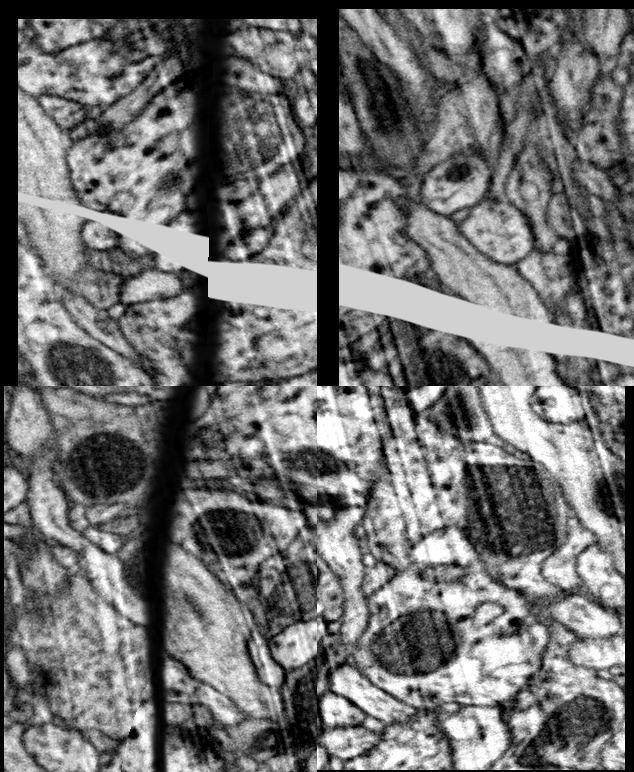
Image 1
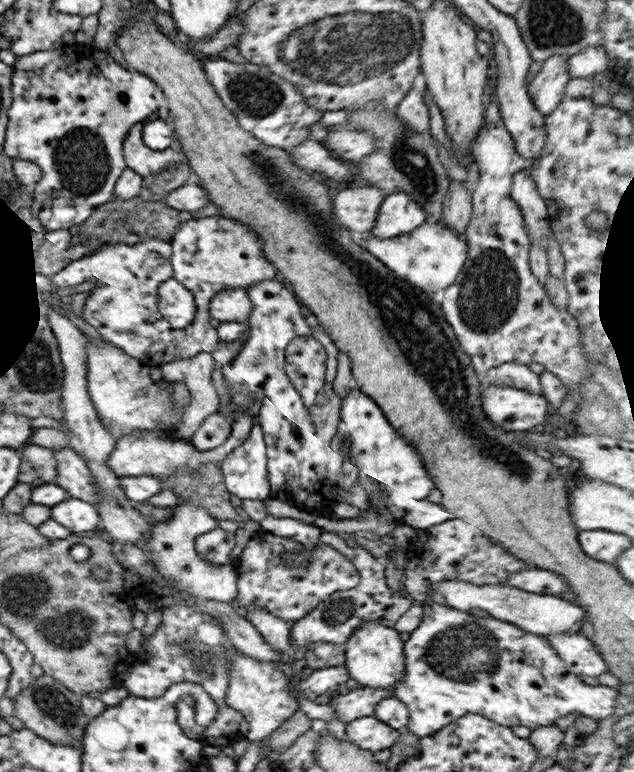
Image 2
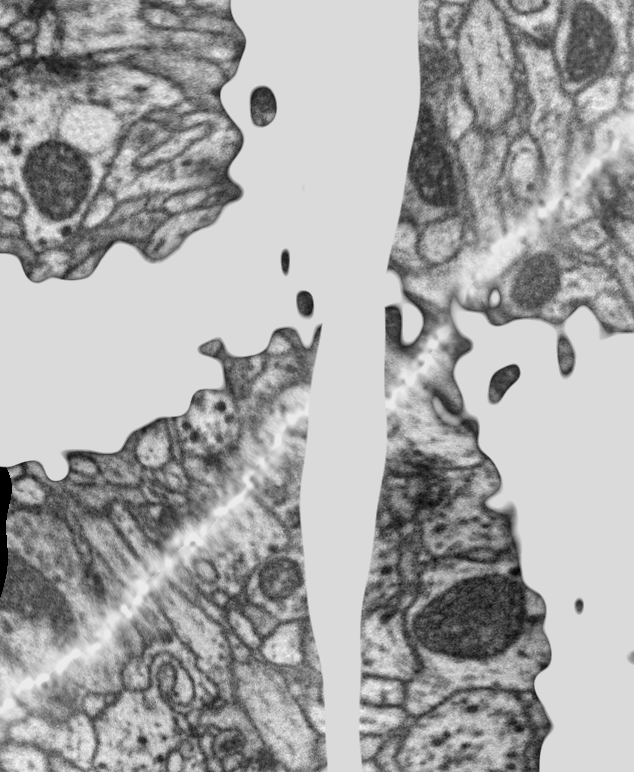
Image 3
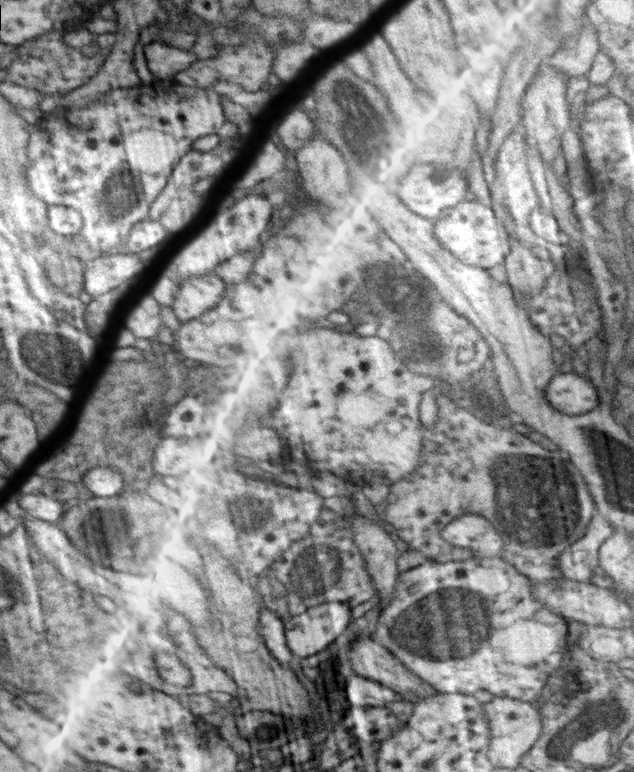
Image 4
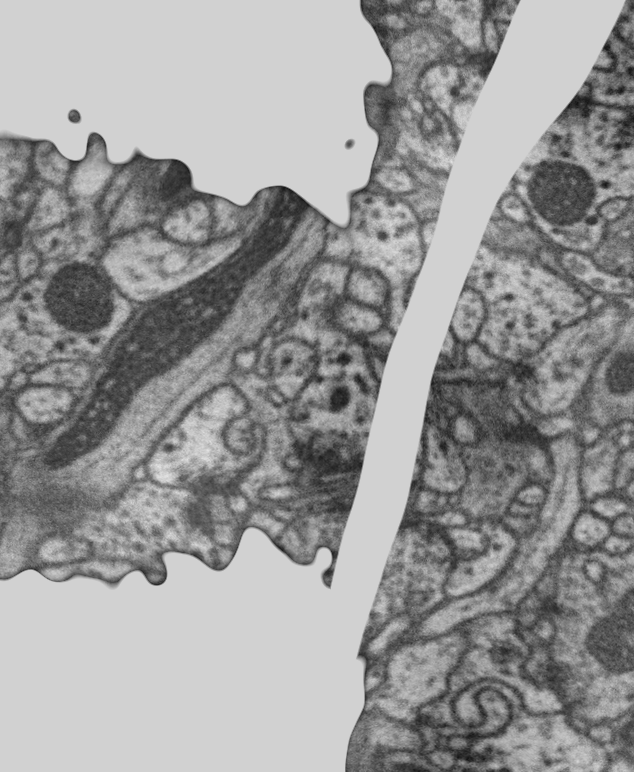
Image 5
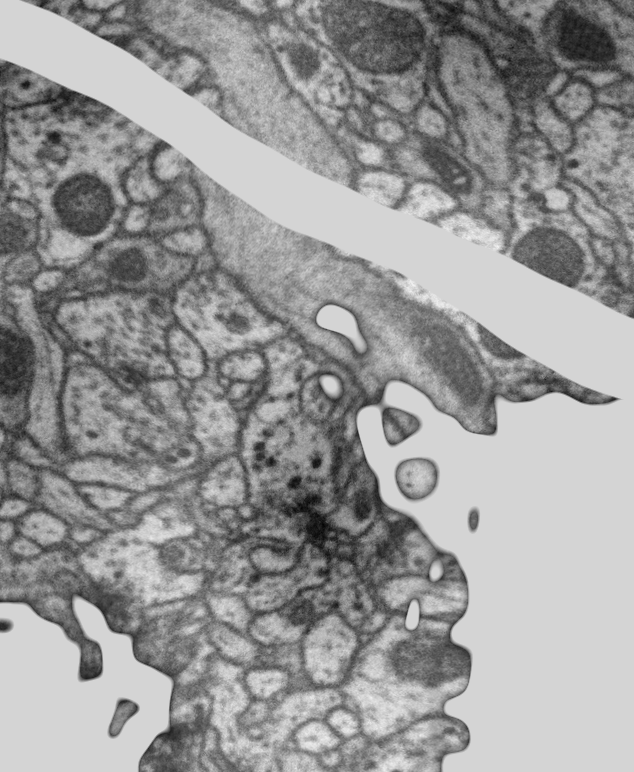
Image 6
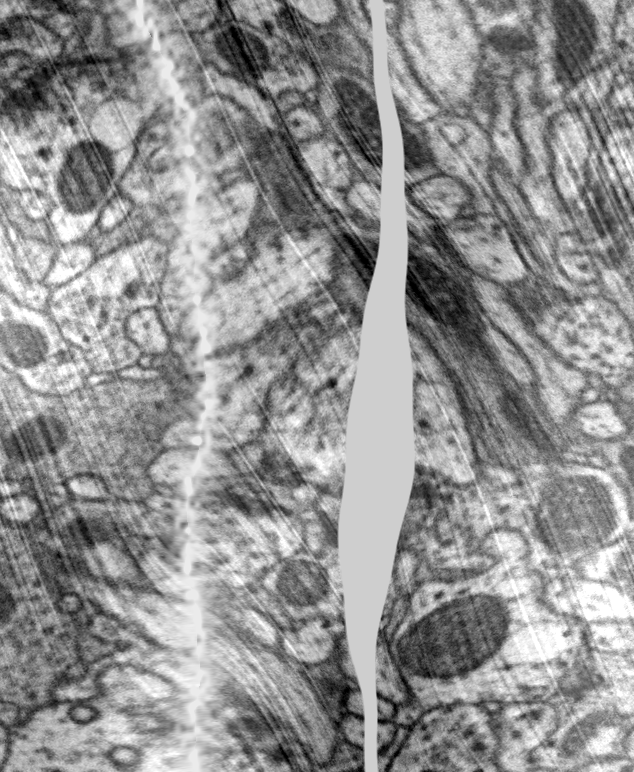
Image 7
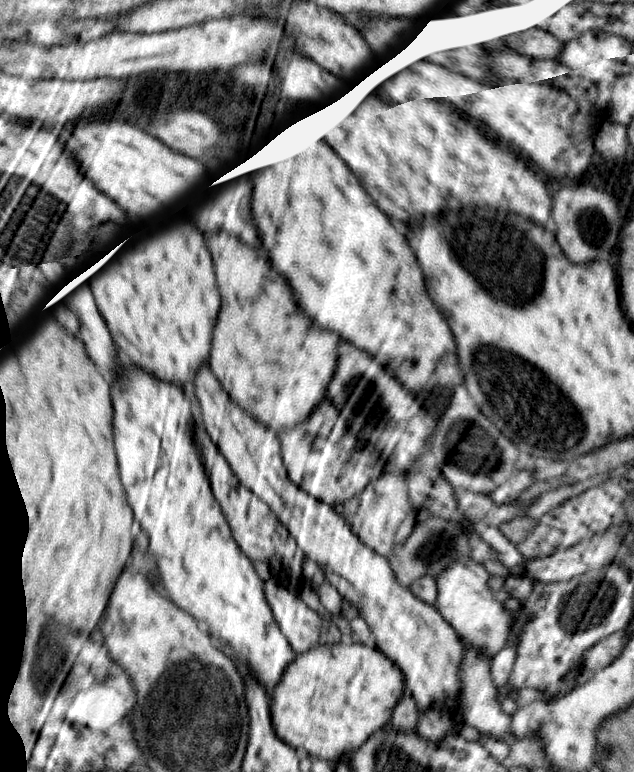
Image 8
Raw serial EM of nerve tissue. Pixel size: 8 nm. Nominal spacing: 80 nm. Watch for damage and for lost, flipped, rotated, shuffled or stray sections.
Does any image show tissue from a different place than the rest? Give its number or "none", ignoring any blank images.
8

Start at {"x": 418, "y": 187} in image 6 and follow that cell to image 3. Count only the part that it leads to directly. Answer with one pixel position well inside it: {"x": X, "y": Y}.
{"x": 439, "y": 241}

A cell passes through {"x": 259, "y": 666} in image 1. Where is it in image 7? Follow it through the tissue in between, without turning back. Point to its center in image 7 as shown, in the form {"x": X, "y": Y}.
{"x": 261, "y": 627}

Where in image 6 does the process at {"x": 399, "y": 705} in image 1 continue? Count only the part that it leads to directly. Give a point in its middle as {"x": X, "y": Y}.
{"x": 329, "y": 647}

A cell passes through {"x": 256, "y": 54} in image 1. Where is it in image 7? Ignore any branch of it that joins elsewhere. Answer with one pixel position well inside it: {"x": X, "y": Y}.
{"x": 265, "y": 61}

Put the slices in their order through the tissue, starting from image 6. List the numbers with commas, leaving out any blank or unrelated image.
6, 2, 5, 3, 7, 4, 1

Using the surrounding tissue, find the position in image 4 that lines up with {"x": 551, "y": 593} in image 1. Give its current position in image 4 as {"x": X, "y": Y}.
{"x": 572, "y": 587}

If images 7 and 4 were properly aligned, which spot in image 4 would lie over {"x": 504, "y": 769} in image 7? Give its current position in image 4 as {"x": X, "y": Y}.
{"x": 503, "y": 765}

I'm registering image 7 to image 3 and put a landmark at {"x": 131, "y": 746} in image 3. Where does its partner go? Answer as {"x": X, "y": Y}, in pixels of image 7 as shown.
{"x": 52, "y": 754}

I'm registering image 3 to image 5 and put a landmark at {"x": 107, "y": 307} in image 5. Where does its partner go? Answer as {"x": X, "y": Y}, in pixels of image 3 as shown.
{"x": 510, "y": 294}

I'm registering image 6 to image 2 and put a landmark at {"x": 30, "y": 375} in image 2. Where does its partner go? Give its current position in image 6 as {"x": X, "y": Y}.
{"x": 1, "y": 382}

